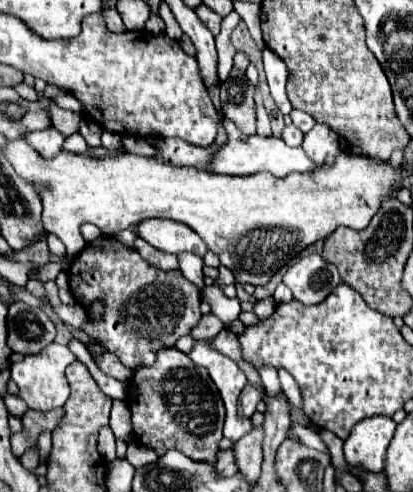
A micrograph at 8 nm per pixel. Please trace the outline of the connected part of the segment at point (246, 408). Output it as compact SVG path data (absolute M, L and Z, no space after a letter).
M246 385L238 397L238 417L252 417L254 411L256 411L256 405L260 403L262 399L262 389L256 387L256 385Z

